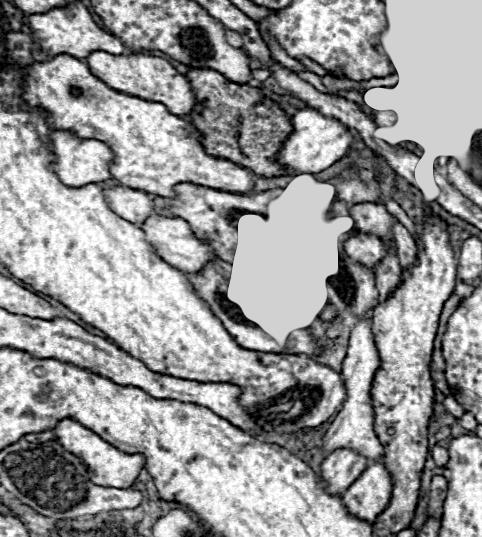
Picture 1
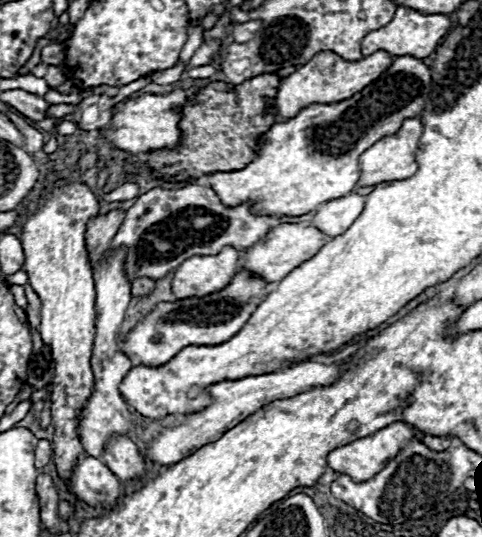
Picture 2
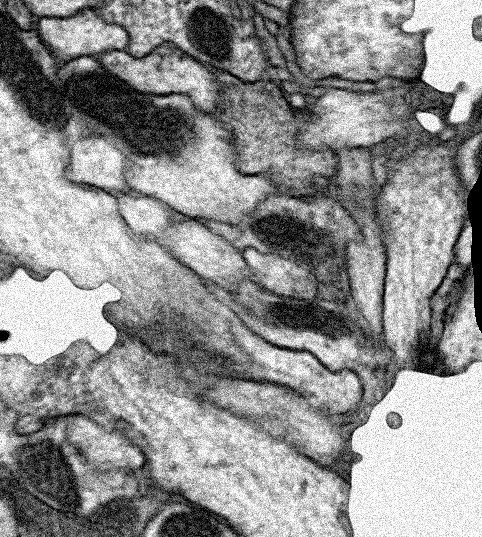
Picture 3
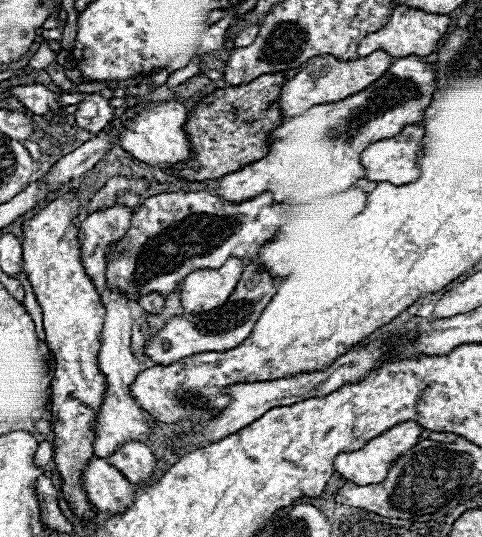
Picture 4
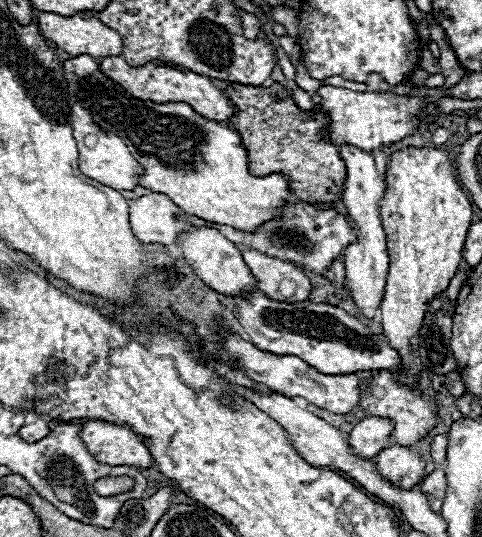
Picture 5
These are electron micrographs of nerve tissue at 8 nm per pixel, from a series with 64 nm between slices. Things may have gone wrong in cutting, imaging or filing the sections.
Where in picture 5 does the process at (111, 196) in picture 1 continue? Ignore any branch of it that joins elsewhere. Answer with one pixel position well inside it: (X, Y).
(154, 218)

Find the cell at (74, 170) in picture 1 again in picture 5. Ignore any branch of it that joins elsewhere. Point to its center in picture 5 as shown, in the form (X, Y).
(100, 155)

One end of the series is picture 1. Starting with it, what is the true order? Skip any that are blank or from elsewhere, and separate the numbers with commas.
1, 4, 2, 3, 5

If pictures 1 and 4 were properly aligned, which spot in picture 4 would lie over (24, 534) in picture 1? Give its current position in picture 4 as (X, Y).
(457, 534)

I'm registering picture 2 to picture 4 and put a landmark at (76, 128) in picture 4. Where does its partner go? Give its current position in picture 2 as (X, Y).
(78, 133)

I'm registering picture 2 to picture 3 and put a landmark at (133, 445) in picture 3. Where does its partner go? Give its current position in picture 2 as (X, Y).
(338, 444)

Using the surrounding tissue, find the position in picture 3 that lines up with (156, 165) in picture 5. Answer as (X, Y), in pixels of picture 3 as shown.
(152, 165)

